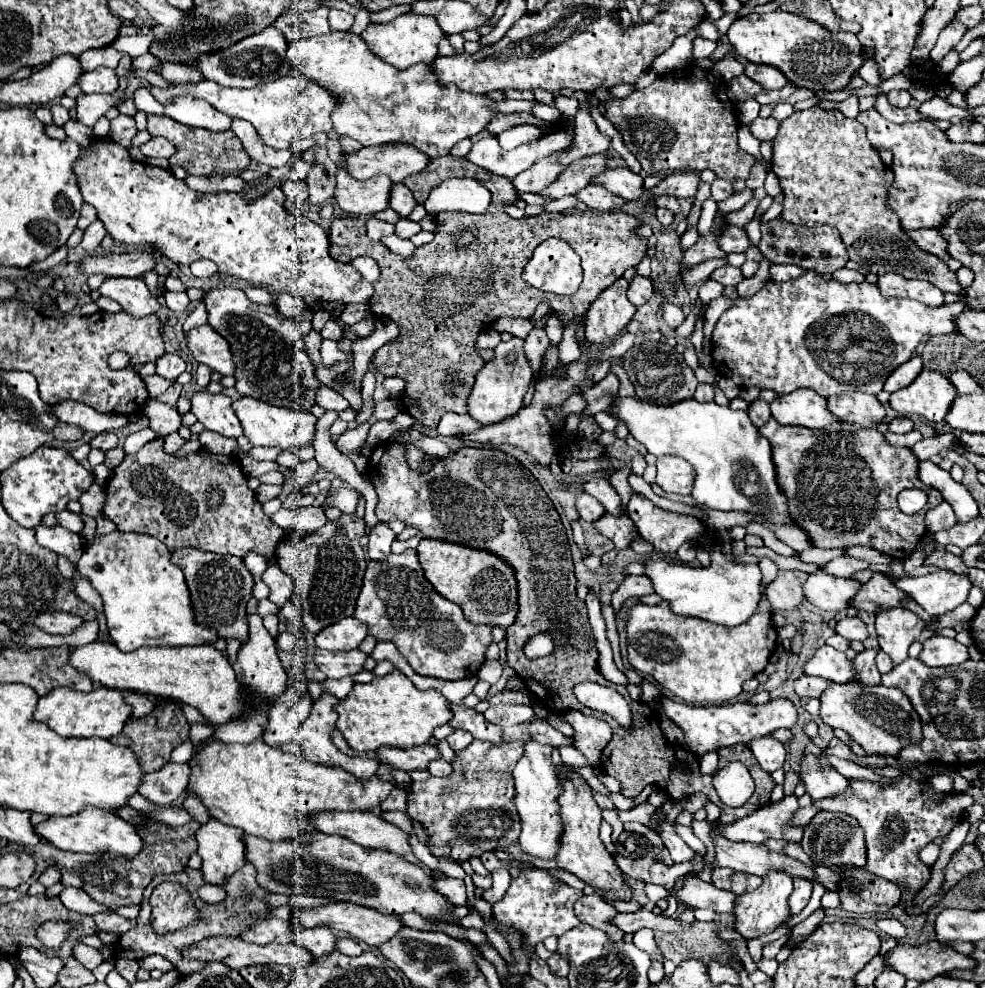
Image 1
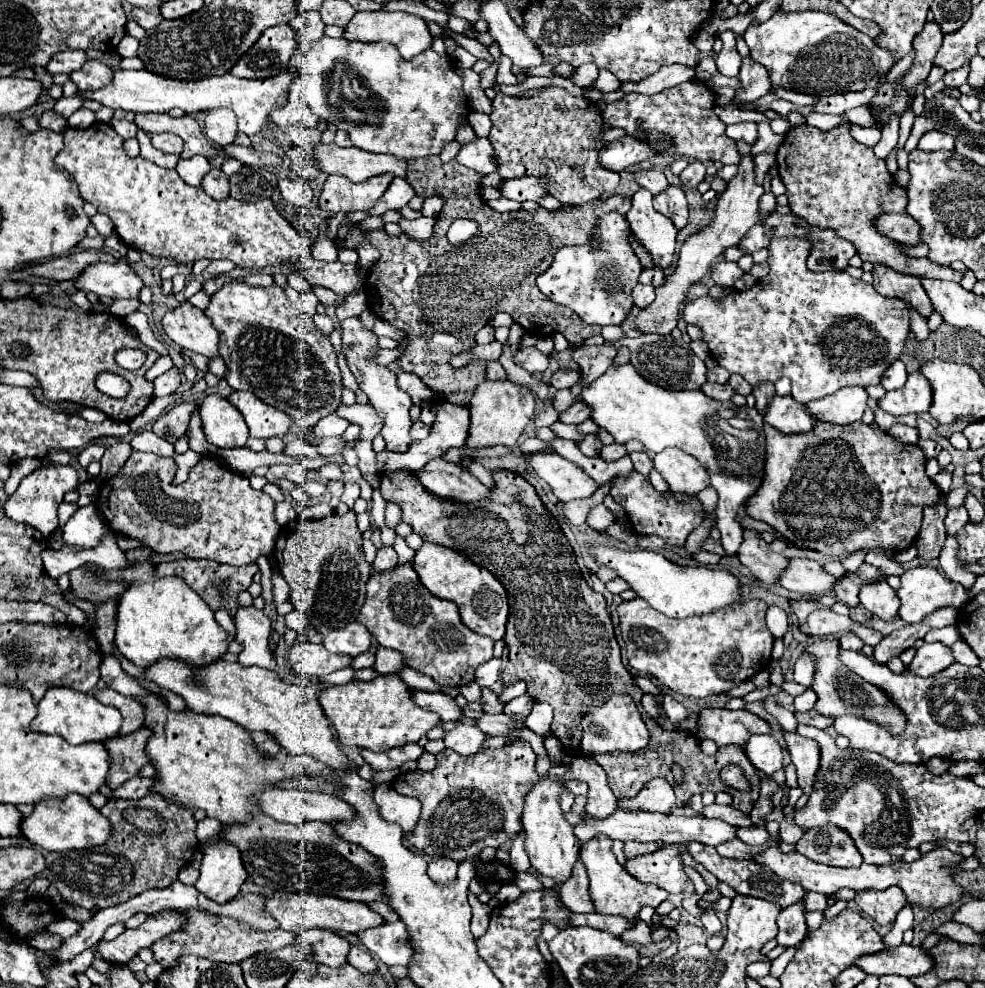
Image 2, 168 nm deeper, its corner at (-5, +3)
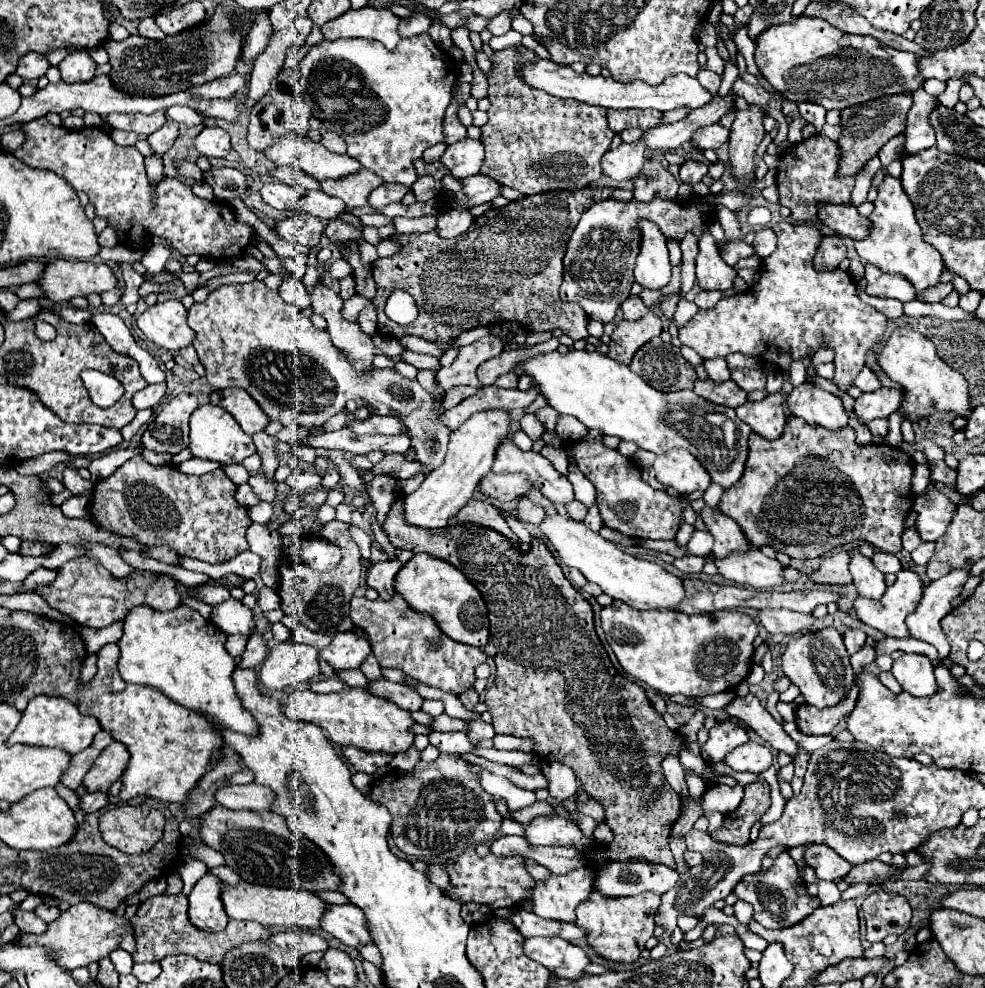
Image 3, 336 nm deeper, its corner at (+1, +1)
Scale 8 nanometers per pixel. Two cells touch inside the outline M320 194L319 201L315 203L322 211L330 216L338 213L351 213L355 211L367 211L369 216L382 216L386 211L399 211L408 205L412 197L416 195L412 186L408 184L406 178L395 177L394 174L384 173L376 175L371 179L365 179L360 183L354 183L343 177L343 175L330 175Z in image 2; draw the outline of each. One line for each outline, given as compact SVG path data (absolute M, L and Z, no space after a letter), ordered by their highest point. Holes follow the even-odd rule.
M384 173L360 183L354 183L343 175L330 175L315 205L330 216L338 213L369 211L388 190L394 176L394 174Z
M395 177L388 186L388 190L374 204L374 207L369 209L369 216L382 216L386 211L399 211L402 207L408 205L412 197L416 195L412 186L408 184L406 178Z

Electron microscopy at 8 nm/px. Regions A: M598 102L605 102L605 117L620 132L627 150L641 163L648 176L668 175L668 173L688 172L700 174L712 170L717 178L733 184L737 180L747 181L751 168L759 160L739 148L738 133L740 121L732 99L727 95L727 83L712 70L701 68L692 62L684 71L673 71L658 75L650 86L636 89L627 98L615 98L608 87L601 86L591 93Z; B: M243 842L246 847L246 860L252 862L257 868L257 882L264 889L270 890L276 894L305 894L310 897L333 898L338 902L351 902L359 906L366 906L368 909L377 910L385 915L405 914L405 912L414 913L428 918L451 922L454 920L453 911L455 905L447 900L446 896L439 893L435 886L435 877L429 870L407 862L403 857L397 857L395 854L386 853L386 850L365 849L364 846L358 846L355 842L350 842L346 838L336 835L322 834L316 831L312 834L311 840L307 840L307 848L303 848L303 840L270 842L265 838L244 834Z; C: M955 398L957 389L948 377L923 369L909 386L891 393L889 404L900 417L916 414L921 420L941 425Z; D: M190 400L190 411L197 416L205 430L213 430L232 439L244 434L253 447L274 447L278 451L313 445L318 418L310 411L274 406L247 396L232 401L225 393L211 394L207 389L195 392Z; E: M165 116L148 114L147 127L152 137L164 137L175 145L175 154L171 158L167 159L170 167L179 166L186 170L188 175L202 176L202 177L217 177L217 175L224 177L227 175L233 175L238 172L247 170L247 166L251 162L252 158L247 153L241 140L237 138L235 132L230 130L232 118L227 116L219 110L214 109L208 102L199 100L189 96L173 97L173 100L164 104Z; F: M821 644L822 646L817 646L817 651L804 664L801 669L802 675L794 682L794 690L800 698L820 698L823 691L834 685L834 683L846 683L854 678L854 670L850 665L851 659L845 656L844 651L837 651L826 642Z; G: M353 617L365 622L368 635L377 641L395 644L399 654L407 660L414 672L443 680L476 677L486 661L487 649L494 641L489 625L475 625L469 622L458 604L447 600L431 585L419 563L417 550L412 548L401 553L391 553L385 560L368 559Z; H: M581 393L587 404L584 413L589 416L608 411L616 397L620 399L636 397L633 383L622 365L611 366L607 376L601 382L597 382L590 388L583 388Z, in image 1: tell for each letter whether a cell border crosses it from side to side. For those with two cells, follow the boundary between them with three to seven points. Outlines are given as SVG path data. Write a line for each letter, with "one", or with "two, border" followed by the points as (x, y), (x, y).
A: one
B: one
C: one
D: two, border (233, 401), (231, 405), (244, 433)
E: two, border (165, 116), (171, 117), (180, 123), (204, 127), (212, 131), (229, 129)
F: two, border (802, 672), (826, 677), (834, 682)
G: one
H: two, border (610, 371), (618, 378), (617, 396)

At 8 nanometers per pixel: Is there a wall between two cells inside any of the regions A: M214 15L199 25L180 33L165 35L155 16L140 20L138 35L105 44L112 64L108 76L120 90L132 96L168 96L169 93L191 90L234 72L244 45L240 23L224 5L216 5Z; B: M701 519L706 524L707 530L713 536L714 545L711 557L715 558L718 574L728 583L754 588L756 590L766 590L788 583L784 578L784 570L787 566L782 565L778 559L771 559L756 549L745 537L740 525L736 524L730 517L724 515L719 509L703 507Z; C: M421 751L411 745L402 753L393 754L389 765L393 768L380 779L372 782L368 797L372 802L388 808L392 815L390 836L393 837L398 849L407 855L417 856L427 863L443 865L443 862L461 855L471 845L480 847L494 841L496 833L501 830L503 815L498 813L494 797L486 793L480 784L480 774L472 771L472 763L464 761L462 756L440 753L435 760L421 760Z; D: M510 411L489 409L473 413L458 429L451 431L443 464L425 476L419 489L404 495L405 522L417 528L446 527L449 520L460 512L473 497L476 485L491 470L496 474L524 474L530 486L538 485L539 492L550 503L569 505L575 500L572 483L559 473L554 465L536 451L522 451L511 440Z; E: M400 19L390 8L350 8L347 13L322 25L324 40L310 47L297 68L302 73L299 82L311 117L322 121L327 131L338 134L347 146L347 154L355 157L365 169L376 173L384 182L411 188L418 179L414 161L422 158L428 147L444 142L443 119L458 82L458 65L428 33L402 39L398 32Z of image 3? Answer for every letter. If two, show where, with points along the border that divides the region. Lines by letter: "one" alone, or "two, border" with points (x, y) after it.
A: two, border (138, 35), (140, 34), (148, 39), (158, 39), (165, 36)
B: two, border (753, 547), (745, 551), (732, 552), (723, 558), (715, 558)
C: two, border (421, 760), (408, 771), (393, 770)
D: two, border (510, 438), (505, 438), (497, 446), (491, 470)
E: two, border (401, 38), (392, 49), (388, 49), (372, 38), (340, 37), (324, 39)

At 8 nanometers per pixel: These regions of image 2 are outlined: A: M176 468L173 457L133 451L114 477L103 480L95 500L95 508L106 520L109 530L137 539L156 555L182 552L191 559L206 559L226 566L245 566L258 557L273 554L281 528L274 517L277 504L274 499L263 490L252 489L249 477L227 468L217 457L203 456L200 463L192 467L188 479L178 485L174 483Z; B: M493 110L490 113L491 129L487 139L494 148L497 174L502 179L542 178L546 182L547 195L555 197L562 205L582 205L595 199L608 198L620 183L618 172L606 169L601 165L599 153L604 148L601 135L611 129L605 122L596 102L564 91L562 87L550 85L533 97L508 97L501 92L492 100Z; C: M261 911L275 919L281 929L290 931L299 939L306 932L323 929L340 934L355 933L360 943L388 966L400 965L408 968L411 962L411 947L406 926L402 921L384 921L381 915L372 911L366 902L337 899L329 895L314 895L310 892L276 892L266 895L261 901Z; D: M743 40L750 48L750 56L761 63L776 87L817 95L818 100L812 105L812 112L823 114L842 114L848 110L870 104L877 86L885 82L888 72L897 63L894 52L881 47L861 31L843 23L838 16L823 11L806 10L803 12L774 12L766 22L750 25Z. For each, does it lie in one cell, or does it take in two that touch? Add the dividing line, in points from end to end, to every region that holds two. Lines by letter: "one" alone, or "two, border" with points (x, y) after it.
A: one
B: one
C: two, border (384, 922), (369, 927), (354, 932)
D: two, border (876, 88), (847, 93), (818, 96)

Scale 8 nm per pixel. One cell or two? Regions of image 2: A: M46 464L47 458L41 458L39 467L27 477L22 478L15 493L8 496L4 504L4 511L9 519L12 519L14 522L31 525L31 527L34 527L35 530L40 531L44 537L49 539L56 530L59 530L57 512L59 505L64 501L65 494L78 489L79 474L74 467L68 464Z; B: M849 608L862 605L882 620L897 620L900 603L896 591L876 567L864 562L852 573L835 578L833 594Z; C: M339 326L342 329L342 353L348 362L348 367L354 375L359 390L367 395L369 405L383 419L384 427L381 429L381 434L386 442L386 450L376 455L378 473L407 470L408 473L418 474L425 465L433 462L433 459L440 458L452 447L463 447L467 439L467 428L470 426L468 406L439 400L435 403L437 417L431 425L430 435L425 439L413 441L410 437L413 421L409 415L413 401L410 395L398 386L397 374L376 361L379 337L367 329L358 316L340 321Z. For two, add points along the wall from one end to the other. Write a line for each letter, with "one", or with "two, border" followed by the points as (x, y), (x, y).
A: one
B: two, border (883, 577), (866, 582), (859, 589), (858, 597), (861, 604)
C: two, border (413, 442), (401, 452), (386, 450)

